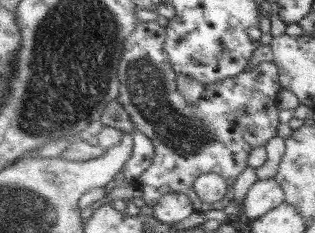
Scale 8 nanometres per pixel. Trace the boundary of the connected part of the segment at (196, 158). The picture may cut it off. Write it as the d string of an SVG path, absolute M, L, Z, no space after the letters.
M136 20L134 30L124 36L124 40L122 40L122 51L116 71L119 84L115 100L124 108L133 127L144 133L153 145L151 162L136 181L136 186L142 191L140 198L145 205L153 206L161 195L171 192L182 193L188 197L195 211L222 209L222 207L204 205L204 202L200 201L192 191L192 182L196 176L203 173L218 174L225 179L228 187L224 199L220 199L214 205L228 205L232 202L233 191L231 187L240 171L247 166L248 152L264 145L271 137L276 136L276 127L279 124L276 93L281 88L277 80L278 68L274 63L262 61L250 70L246 67L234 77L206 83L196 103L188 105L176 89L176 74L172 71L169 58L162 49L162 42L164 42L164 27L155 21Z

